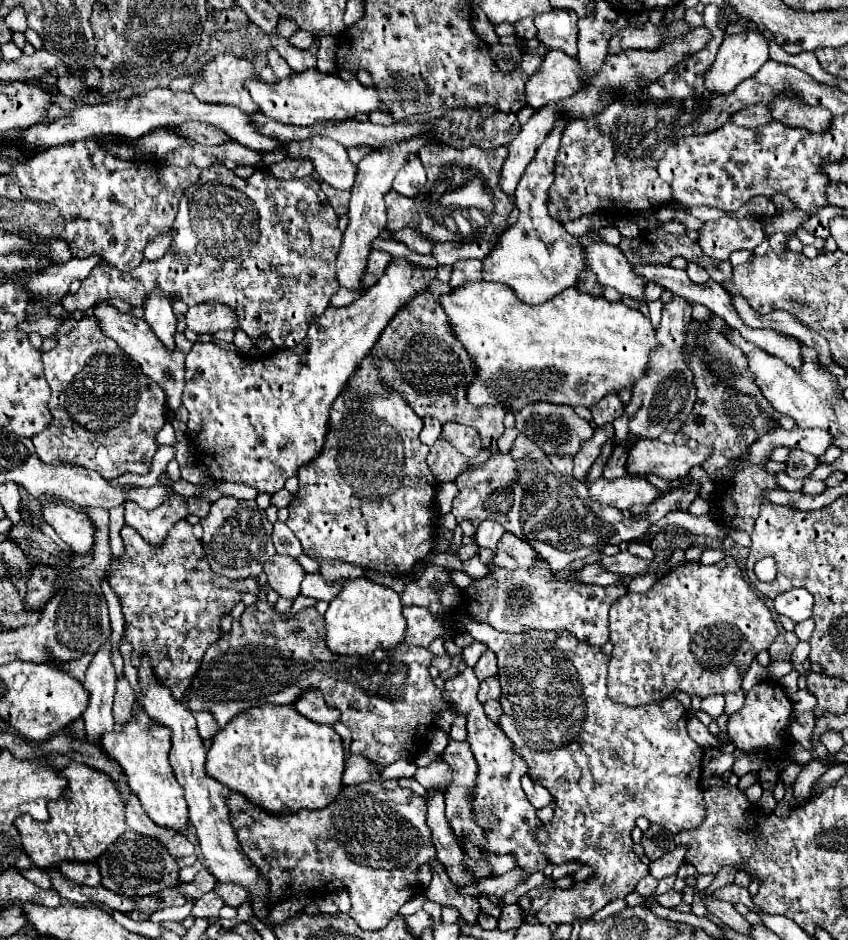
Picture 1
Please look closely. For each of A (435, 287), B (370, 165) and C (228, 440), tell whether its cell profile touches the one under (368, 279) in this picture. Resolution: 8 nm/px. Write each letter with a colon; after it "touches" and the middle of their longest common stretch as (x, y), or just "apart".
A: apart
B: touches (363, 269)
C: touches (380, 275)

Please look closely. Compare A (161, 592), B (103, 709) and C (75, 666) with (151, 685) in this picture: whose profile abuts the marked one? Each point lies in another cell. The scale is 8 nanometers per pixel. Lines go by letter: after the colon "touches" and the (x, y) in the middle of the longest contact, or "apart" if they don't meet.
A: touches (157, 675)
B: apart
C: apart

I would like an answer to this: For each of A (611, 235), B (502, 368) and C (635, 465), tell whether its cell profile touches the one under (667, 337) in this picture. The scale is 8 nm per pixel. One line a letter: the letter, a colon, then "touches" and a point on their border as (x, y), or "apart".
A: apart
B: touches (649, 359)
C: touches (648, 438)

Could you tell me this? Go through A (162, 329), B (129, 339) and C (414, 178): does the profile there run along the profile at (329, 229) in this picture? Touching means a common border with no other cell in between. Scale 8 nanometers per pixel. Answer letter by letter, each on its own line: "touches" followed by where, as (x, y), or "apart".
A: touches (156, 292)
B: touches (99, 301)
C: apart

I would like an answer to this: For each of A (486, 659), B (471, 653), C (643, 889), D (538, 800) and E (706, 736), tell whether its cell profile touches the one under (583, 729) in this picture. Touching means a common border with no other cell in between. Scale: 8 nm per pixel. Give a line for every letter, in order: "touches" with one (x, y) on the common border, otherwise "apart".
A: touches (496, 659)
B: touches (482, 643)
C: touches (639, 880)
D: touches (541, 785)
E: touches (691, 737)

